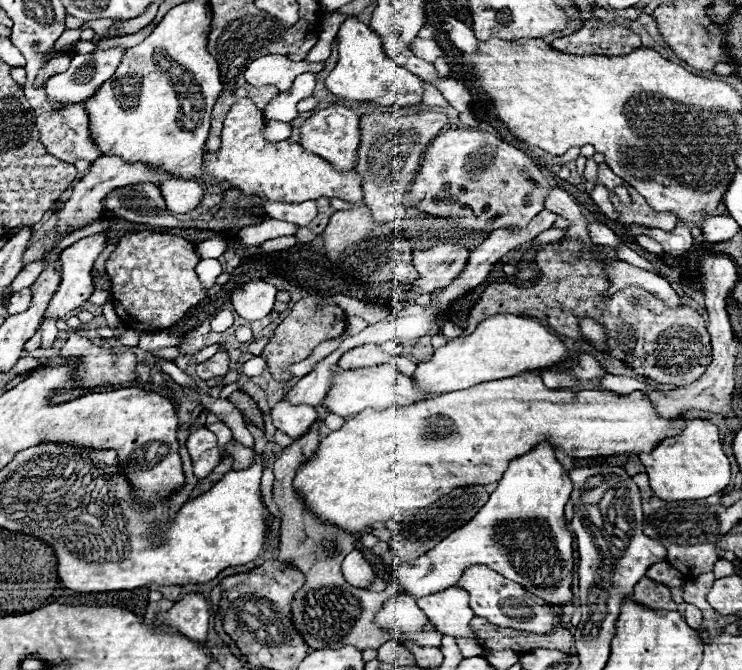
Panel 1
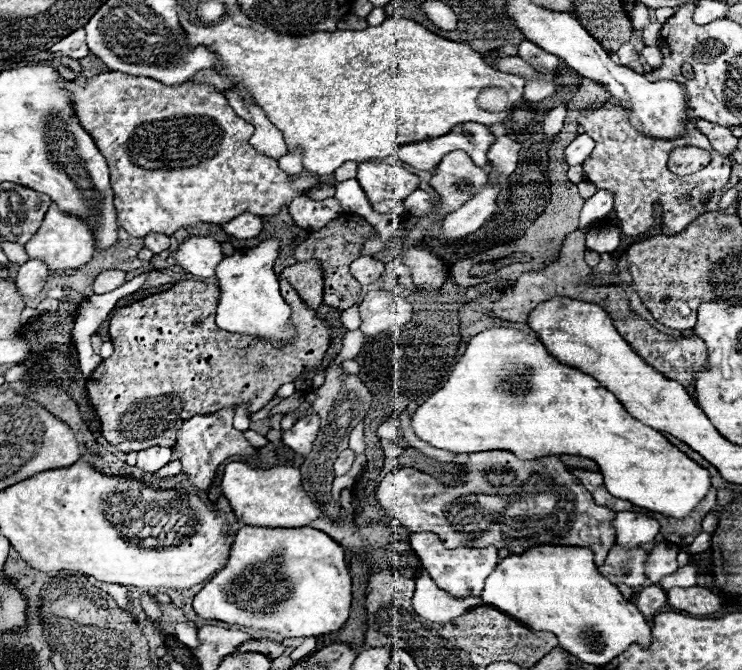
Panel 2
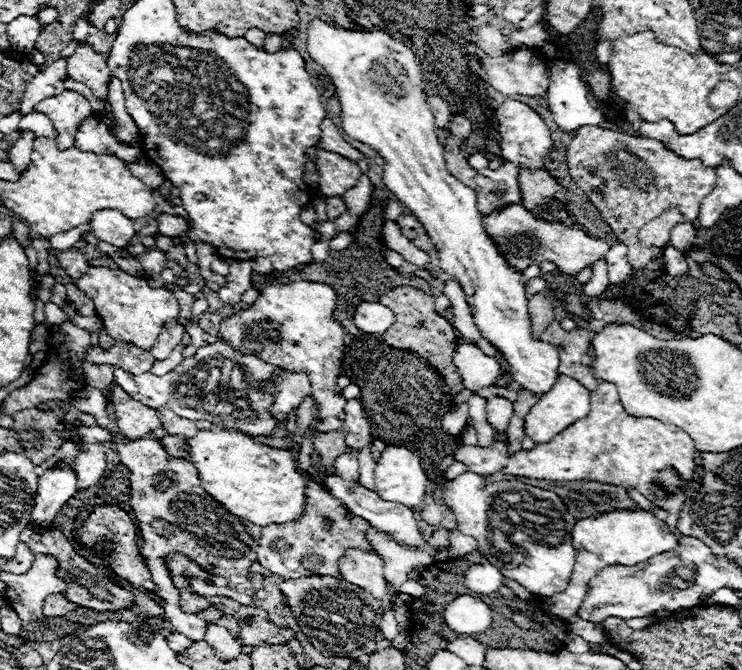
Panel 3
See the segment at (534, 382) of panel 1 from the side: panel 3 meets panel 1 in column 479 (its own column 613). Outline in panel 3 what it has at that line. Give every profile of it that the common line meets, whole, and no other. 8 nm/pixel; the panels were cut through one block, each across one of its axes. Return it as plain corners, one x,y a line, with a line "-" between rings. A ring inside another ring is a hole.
602,382
594,392
590,392
590,414
574,422
556,438
546,444
536,444
532,450
520,450
508,454
508,442
496,440
490,448
480,446
460,446
454,454
454,460
460,460
468,466
470,472
492,476
496,472
510,476
524,476
536,480
552,482
570,482
570,480
598,480
598,482
616,482
624,488
636,488
652,504
664,508
670,518
670,526
676,528
680,518
680,508
686,502
684,486
694,476
694,442
692,438
670,424
662,424
654,418
634,418
628,416
620,404
616,386
-
664,470
676,470
680,486
664,484
658,480
658,474

